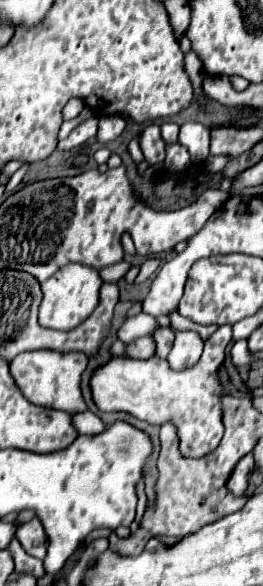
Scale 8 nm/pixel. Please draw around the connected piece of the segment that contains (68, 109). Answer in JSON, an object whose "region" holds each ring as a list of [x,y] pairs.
{"region":[[[71,99],[71,101],[63,107],[63,121],[75,119],[81,111],[83,111],[83,101],[79,101],[79,99]]]}

